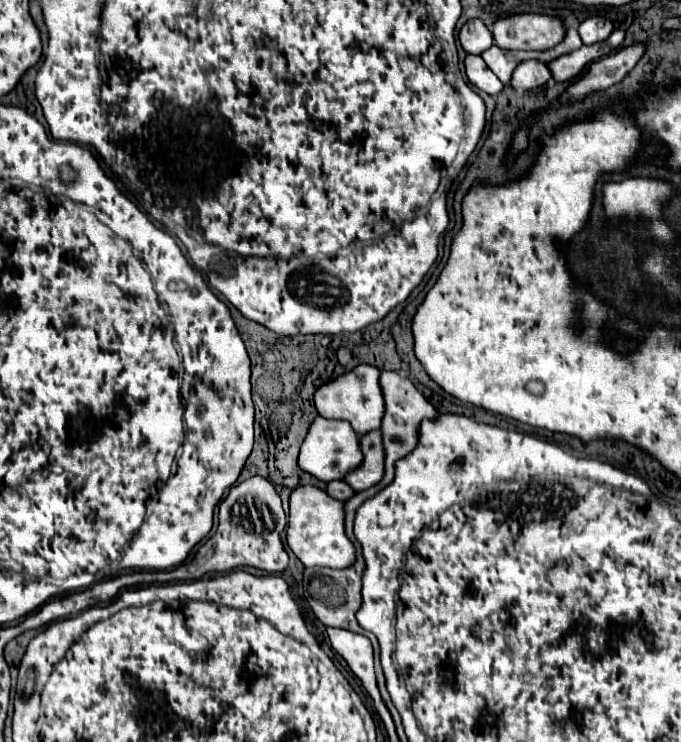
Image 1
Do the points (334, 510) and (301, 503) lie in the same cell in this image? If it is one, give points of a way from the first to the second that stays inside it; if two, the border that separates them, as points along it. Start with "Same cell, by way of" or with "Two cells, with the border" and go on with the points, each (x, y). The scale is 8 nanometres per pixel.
Same cell, by way of (318, 514)

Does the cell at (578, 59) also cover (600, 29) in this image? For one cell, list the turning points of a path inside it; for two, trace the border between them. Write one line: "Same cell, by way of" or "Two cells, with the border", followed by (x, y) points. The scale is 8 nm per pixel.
Two cells, with the border (583, 44), (590, 46), (595, 45), (596, 43), (601, 43), (602, 41), (606, 41), (606, 39), (612, 34), (612, 31), (615, 30), (616, 26)

